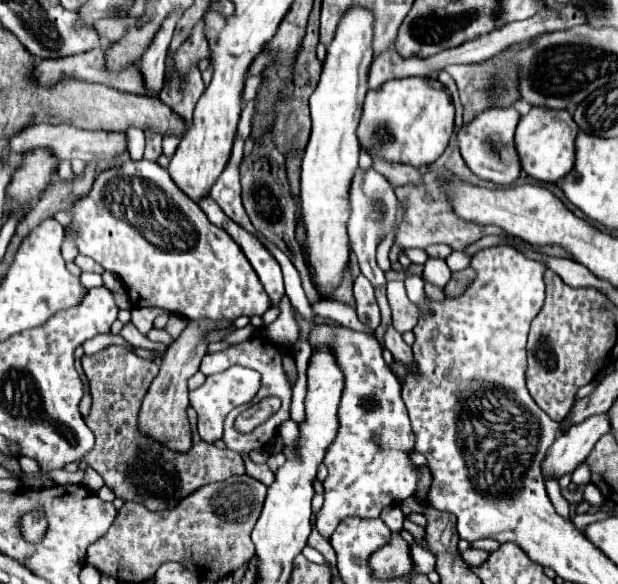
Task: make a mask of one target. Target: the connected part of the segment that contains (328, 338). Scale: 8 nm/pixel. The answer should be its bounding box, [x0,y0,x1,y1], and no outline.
[211,135,417,539]

